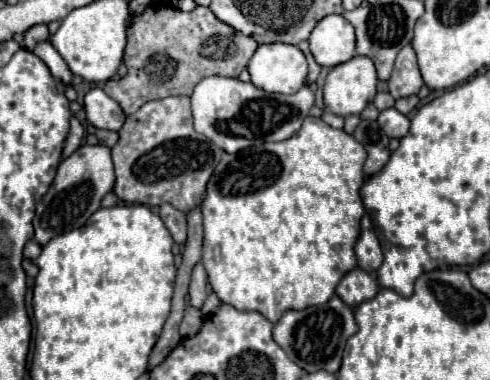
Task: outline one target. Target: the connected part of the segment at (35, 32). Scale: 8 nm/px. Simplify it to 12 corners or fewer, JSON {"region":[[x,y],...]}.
{"region":[[44,24],[28,30],[28,50],[38,42],[48,40],[48,28]]}

